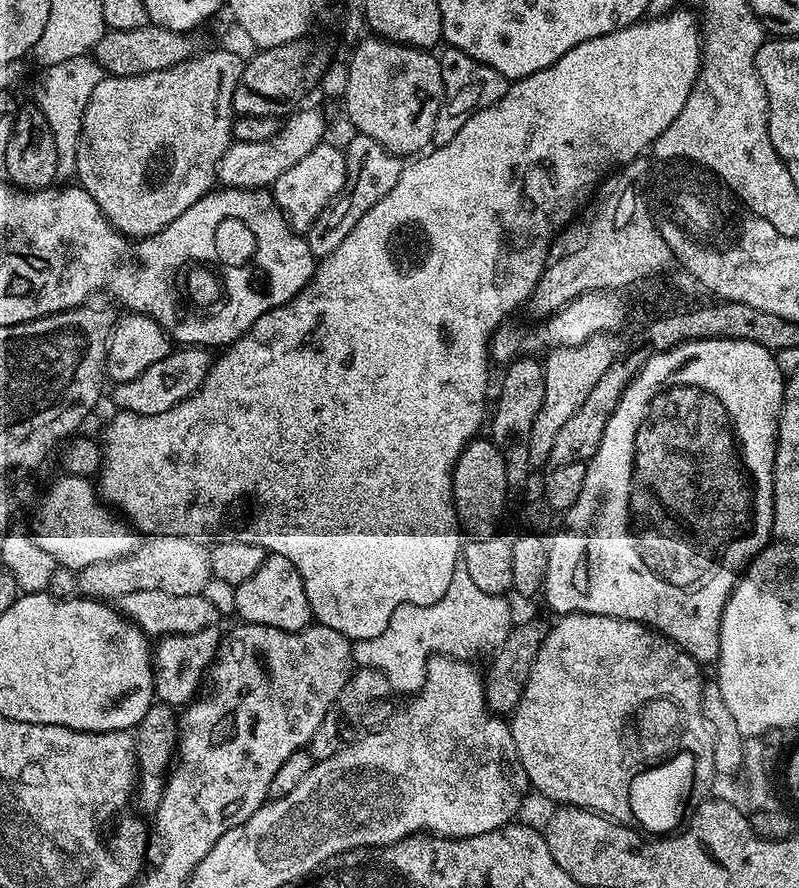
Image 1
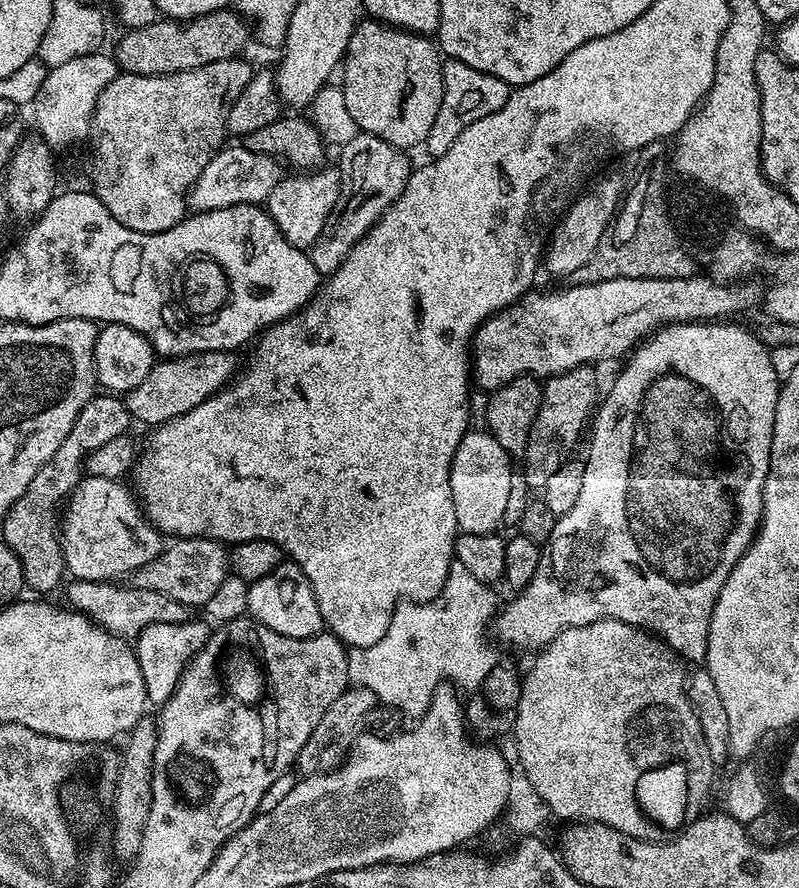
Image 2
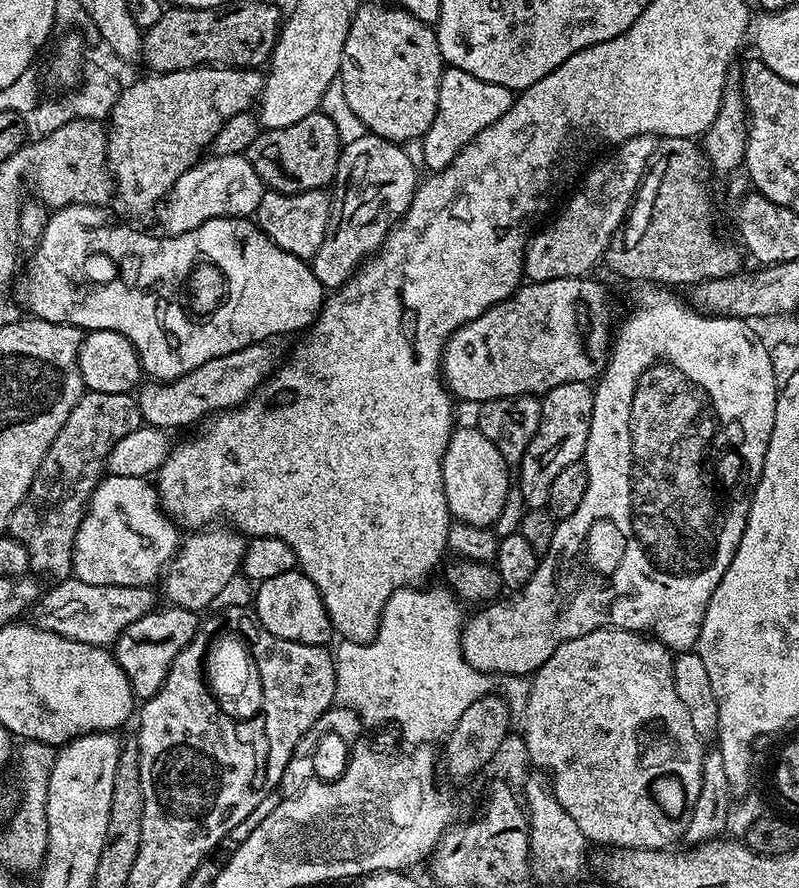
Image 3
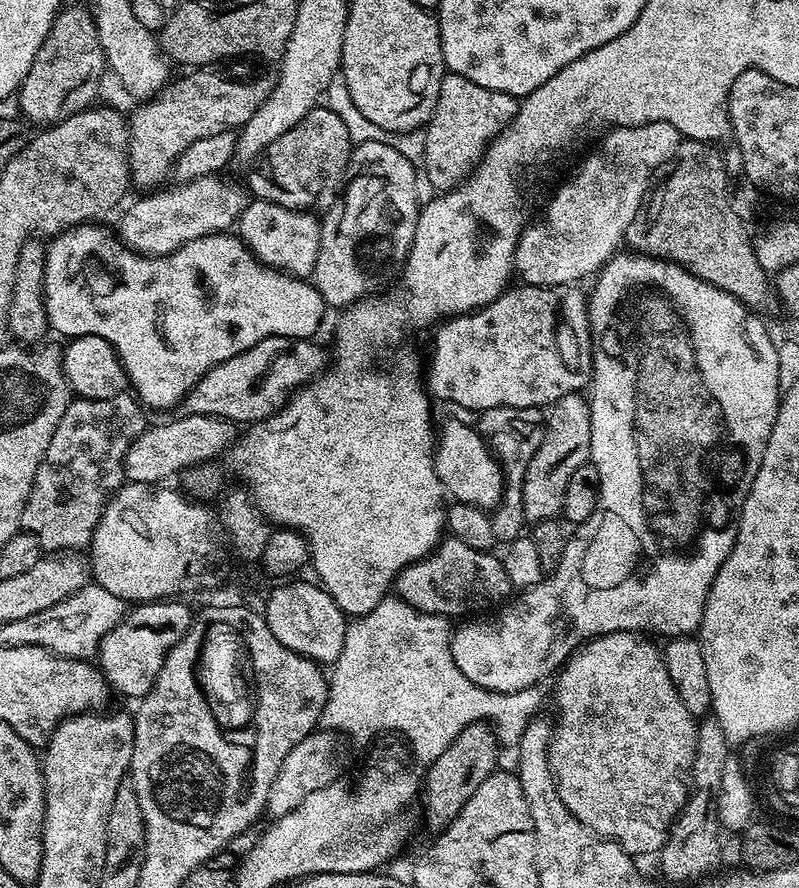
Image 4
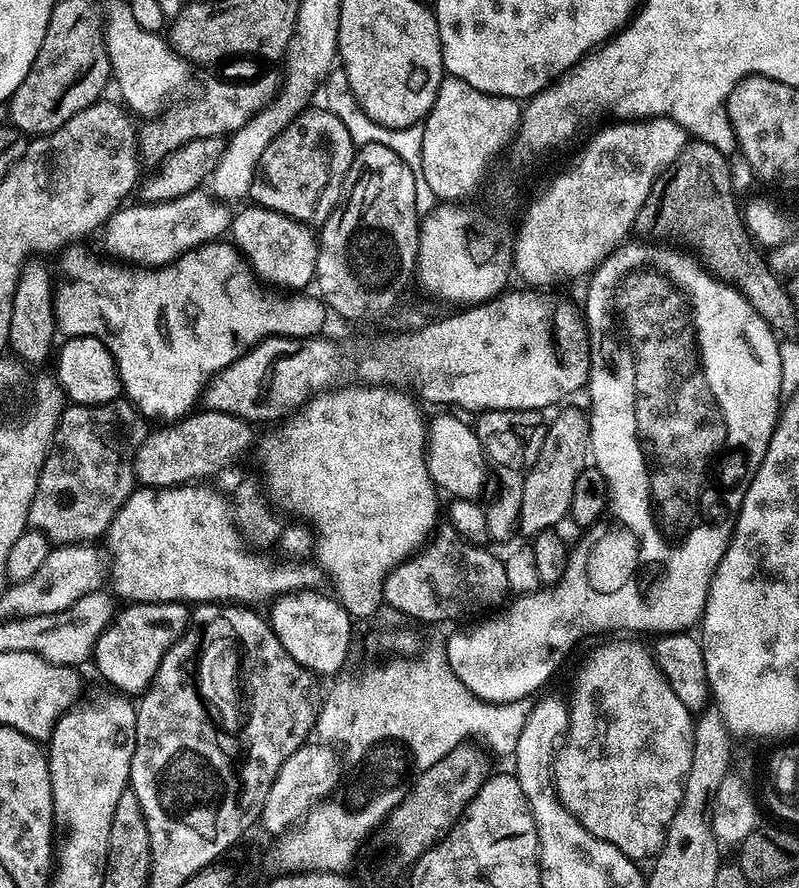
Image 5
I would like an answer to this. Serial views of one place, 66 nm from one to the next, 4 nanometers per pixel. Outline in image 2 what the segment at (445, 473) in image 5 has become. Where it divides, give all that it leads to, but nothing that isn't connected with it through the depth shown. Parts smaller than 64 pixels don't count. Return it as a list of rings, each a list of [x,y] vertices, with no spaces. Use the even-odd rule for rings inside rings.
[[[474,428],[463,436],[454,452],[450,470],[455,522],[460,532],[486,534],[496,532],[503,525],[514,475],[514,470],[510,468],[510,460],[511,453],[504,450],[498,440],[486,430]]]

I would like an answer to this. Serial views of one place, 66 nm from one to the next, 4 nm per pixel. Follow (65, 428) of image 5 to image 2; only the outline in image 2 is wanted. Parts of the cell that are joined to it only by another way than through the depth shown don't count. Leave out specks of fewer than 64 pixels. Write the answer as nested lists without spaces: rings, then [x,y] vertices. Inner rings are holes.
[[[97,394],[93,396],[90,402],[86,402],[86,406],[82,406],[82,414],[78,414],[78,418],[74,418],[74,426],[70,426],[70,434],[66,434],[62,446],[58,446],[58,450],[54,450],[50,462],[46,462],[46,466],[42,466],[42,470],[38,470],[38,474],[34,474],[34,482],[30,482],[30,486],[26,486],[22,498],[18,498],[18,502],[14,502],[14,506],[10,506],[8,513],[2,517],[3,543],[8,544],[10,550],[18,556],[18,562],[22,564],[24,583],[29,589],[33,588],[36,592],[52,592],[59,586],[60,579],[65,579],[64,552],[60,549],[62,505],[71,497],[73,488],[80,485],[86,472],[86,461],[89,454],[98,450],[98,446],[125,435],[129,431],[128,424],[130,425],[130,417],[123,399],[119,395]]]

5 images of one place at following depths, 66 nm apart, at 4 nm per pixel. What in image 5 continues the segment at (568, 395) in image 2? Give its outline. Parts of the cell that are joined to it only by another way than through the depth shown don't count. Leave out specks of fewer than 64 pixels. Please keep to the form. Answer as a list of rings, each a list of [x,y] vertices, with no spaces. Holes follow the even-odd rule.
[[[568,408],[557,414],[547,425],[542,450],[534,462],[534,466],[524,473],[522,490],[522,506],[518,532],[527,538],[533,538],[540,531],[555,529],[560,519],[567,517],[572,511],[572,495],[574,482],[578,482],[578,474],[586,467],[590,456],[588,438],[588,416],[576,408]]]

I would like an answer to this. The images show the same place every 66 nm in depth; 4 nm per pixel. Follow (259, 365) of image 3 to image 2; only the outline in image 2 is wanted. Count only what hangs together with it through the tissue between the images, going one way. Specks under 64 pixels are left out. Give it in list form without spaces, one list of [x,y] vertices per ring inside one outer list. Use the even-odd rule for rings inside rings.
[[[235,351],[195,352],[189,356],[164,358],[153,364],[150,374],[134,390],[123,393],[122,399],[129,417],[133,421],[141,420],[147,426],[165,424],[190,410],[194,406],[202,406],[206,398],[221,392],[228,387],[230,381],[237,375]]]

